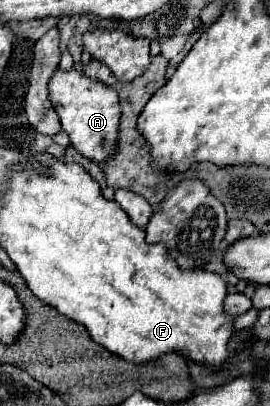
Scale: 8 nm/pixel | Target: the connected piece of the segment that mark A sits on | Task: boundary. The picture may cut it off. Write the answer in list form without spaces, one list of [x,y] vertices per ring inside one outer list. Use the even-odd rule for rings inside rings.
[[[56,70],[50,80],[50,100],[56,106],[56,112],[62,122],[62,130],[70,136],[70,144],[96,164],[108,162],[118,146],[118,128],[120,128],[120,100],[118,92],[98,80],[88,78],[84,72]]]

